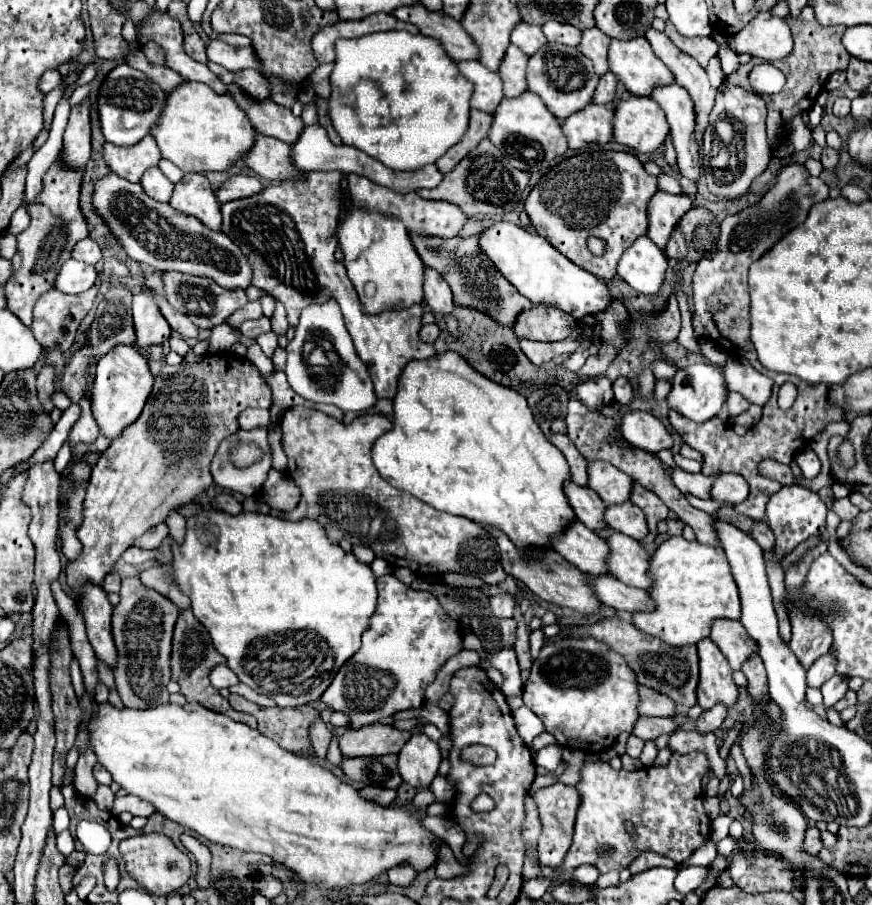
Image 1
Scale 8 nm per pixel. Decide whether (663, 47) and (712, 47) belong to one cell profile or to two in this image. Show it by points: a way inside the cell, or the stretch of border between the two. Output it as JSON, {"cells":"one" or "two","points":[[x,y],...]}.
{"cells":"two","points":[[664,32],[679,50],[692,56],[701,68],[706,69]]}

